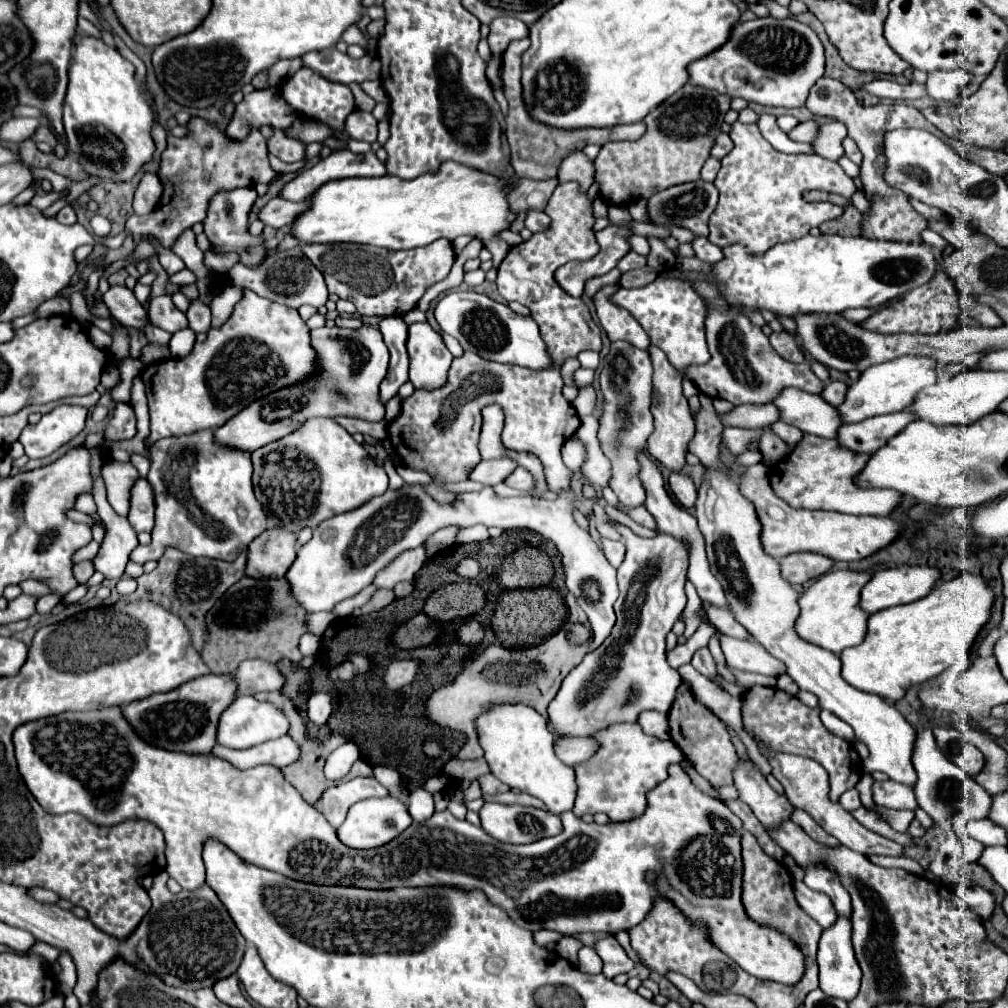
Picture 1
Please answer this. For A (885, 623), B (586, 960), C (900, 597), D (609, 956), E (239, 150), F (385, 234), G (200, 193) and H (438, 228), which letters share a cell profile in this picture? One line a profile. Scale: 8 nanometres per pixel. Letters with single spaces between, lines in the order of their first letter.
A
B
C
D
E G
F H

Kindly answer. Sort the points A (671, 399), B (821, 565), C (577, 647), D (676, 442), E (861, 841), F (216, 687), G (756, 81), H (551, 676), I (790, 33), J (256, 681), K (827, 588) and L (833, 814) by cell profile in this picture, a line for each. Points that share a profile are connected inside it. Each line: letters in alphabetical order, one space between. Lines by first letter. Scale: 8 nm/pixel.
A D
B
C H
E L
F
G I
J
K

